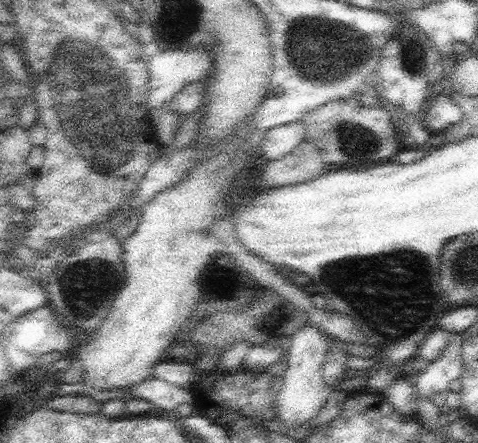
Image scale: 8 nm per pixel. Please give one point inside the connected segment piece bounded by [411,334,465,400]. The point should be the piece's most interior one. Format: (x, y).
(436, 378)

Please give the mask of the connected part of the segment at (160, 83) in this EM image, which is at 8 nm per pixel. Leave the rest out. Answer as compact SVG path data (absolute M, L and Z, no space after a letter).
M203 44L189 48L189 50L163 50L159 54L155 54L149 60L149 90L147 90L147 106L149 112L157 114L165 108L171 108L171 104L175 102L175 96L193 82L199 82L203 78L207 78L213 70L213 52L207 50Z

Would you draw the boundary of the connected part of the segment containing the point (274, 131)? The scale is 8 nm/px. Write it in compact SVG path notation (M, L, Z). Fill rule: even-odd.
M291 122L287 126L277 126L267 130L263 142L261 142L261 152L265 160L277 160L285 154L289 154L299 142L305 140L305 124L303 122Z

